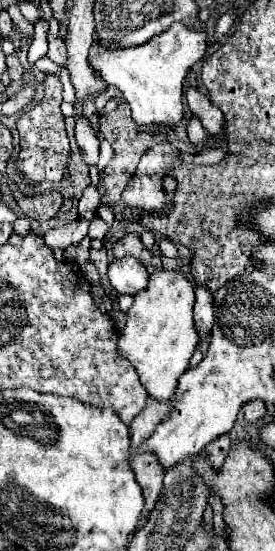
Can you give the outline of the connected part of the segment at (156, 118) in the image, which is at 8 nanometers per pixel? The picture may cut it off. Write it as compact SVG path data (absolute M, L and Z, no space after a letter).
M173 24L161 36L149 40L143 46L127 48L127 50L105 50L97 44L97 36L93 36L95 44L89 50L89 64L99 70L101 78L107 84L113 84L123 92L127 100L133 120L141 126L161 124L175 128L183 120L183 82L193 64L205 54L207 42L203 32L193 32L183 24Z

